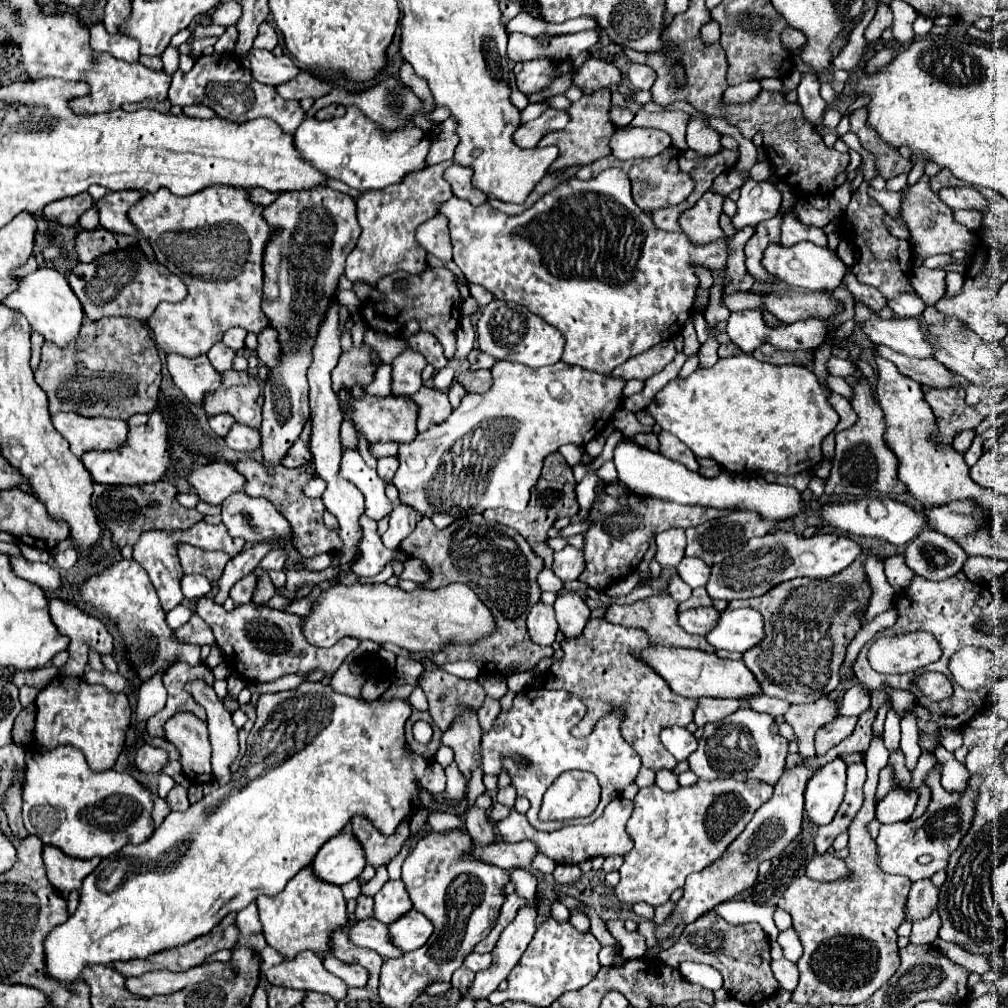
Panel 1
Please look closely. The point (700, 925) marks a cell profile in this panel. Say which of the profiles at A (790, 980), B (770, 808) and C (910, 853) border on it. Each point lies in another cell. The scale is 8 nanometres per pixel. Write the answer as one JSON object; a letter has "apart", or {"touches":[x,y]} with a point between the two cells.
{"A":{"touches":[774,975]},"B":{"touches":[699,915]},"C":"apart"}

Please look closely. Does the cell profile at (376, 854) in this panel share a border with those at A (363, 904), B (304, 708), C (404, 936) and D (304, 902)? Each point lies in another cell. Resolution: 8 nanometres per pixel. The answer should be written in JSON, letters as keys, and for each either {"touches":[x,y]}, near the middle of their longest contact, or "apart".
{"A":"apart","B":{"touches":[376,827]},"C":"apart","D":"apart"}

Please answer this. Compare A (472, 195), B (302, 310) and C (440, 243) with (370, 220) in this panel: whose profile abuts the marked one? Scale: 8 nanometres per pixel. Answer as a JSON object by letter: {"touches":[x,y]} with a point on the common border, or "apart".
{"A":{"touches":[446,180]},"B":{"touches":[358,236]},"C":{"touches":[416,230]}}

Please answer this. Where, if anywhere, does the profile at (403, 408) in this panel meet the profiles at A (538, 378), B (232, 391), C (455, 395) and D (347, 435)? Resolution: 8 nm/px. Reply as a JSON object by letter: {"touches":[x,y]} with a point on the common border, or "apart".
{"A":{"touches":[408,442]},"B":"apart","C":"apart","D":{"touches":[352,421]}}

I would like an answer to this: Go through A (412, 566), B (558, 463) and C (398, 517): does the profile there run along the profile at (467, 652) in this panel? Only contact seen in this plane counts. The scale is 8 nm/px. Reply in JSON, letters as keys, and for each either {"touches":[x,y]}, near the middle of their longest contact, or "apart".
{"A":{"touches":[425,564]},"B":{"touches":[518,533]},"C":{"touches":[410,532]}}

